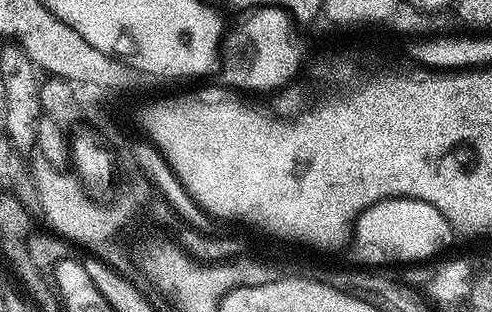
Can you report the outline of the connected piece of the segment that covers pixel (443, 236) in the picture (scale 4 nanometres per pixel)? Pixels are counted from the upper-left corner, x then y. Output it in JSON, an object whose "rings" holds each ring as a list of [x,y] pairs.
{"rings":[[[394,197],[374,203],[358,216],[352,237],[351,260],[358,268],[382,268],[396,262],[420,262],[450,247],[456,233],[447,219],[430,203]]]}

